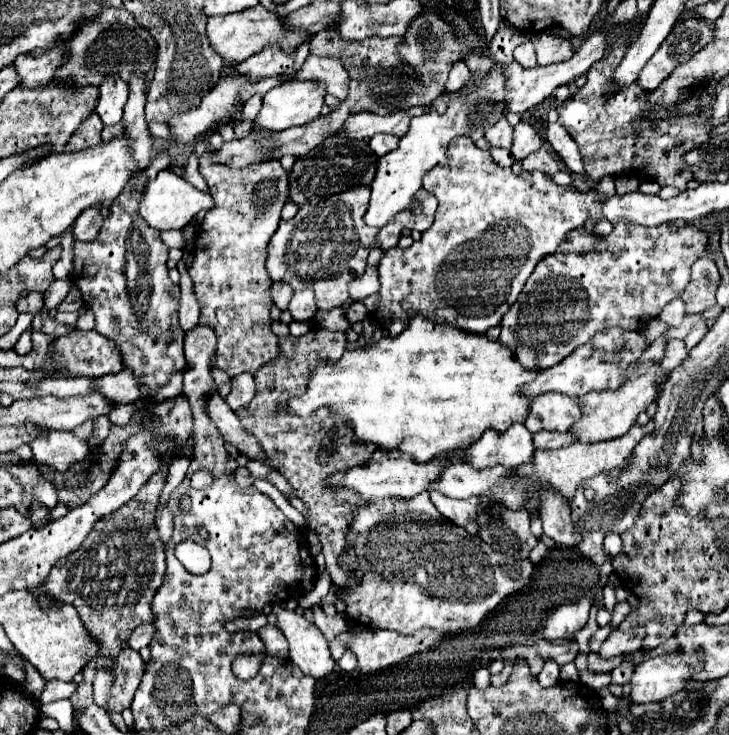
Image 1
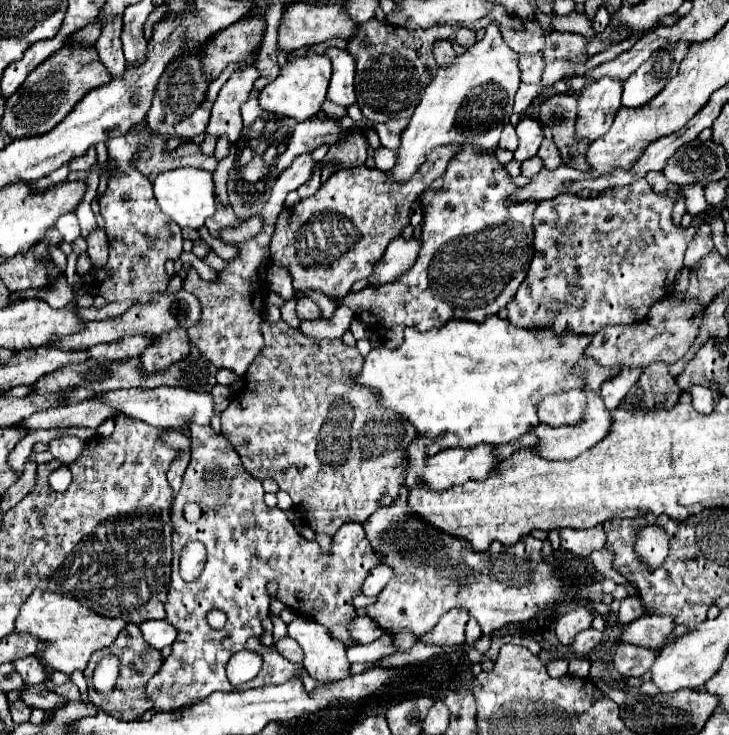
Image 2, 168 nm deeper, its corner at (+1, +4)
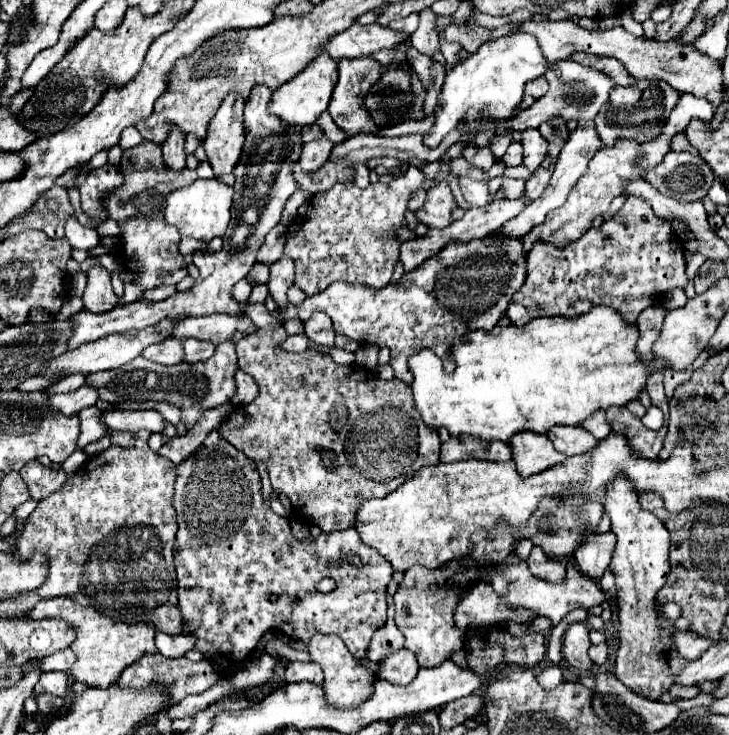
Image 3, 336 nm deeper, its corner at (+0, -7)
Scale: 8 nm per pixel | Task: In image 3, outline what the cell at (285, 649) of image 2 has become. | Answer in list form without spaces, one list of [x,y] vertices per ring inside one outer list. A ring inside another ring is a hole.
[[[291,661],[289,667],[285,669],[285,681],[287,683],[301,683],[309,681],[313,685],[323,685],[323,671],[317,663],[301,663],[301,661]]]

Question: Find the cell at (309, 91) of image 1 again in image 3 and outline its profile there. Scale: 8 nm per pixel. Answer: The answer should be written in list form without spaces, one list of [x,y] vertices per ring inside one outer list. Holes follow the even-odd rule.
[[[323,53],[301,75],[297,75],[297,79],[291,79],[289,83],[285,83],[285,87],[277,89],[277,93],[271,95],[269,111],[293,127],[313,125],[315,119],[327,109],[335,83],[337,83],[337,61]]]

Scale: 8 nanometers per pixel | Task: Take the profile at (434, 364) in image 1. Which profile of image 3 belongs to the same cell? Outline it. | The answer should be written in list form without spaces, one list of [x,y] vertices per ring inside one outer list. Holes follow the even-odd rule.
[[[593,307],[591,311],[583,313],[583,315],[577,315],[577,317],[539,317],[539,319],[533,319],[529,325],[525,327],[515,327],[515,325],[509,325],[509,327],[493,327],[493,331],[473,331],[469,333],[469,341],[467,343],[455,343],[453,349],[451,349],[451,359],[457,363],[457,369],[453,373],[447,373],[441,365],[441,359],[425,349],[425,351],[419,351],[417,355],[413,355],[409,359],[409,367],[415,375],[415,381],[413,381],[413,399],[417,403],[417,411],[421,413],[421,419],[425,419],[425,423],[429,423],[431,427],[439,429],[439,427],[445,427],[449,429],[451,435],[475,435],[475,437],[483,437],[483,439],[497,439],[497,441],[503,441],[507,443],[511,439],[511,435],[519,433],[519,431],[535,431],[535,433],[547,433],[553,425],[579,425],[581,421],[585,421],[587,417],[591,417],[595,411],[605,411],[613,405],[619,405],[619,407],[625,407],[627,403],[631,401],[639,401],[639,395],[645,391],[645,383],[649,379],[649,375],[653,371],[663,371],[669,367],[669,363],[665,359],[651,359],[649,365],[645,365],[639,355],[637,355],[637,341],[639,341],[639,329],[637,325],[631,325],[631,323],[625,323],[625,319],[613,311],[611,307]]]

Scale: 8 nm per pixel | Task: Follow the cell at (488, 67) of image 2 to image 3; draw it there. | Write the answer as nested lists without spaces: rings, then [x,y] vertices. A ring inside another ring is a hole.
[[[525,31],[507,37],[497,37],[485,43],[477,53],[469,55],[463,63],[447,71],[443,91],[441,91],[443,105],[437,109],[437,121],[435,127],[429,131],[425,145],[437,147],[441,139],[459,125],[459,121],[465,121],[461,125],[463,129],[461,141],[475,147],[487,147],[489,141],[495,137],[493,131],[495,125],[515,115],[523,99],[525,83],[529,79],[545,75],[549,67],[551,63],[541,53],[537,39]]]

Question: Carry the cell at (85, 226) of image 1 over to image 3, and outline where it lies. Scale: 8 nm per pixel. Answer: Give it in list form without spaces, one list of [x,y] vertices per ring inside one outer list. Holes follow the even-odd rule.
[[[93,267],[89,271],[87,289],[83,293],[85,309],[91,313],[107,313],[117,307],[119,297],[113,293],[111,277],[103,267]]]

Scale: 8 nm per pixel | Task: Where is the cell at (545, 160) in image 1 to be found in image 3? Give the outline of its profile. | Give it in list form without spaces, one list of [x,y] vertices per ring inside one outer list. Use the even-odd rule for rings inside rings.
[[[503,177],[501,189],[503,189],[503,193],[505,193],[505,199],[519,199],[519,197],[523,195],[525,181],[521,181],[521,179],[509,179],[509,177]]]

